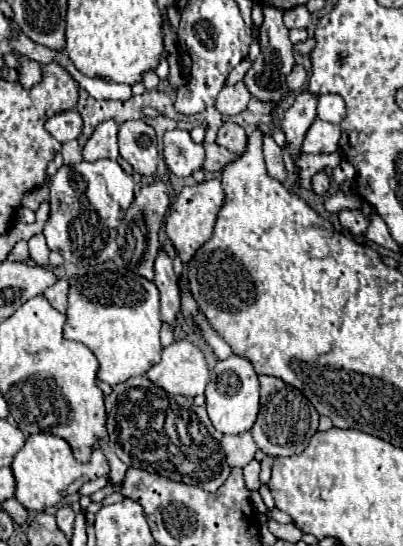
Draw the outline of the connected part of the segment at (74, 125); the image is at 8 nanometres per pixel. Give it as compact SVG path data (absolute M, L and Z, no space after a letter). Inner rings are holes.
M64 111L50 117L46 121L46 129L54 139L58 139L60 143L66 143L66 141L78 139L78 135L82 133L82 117L78 111Z

